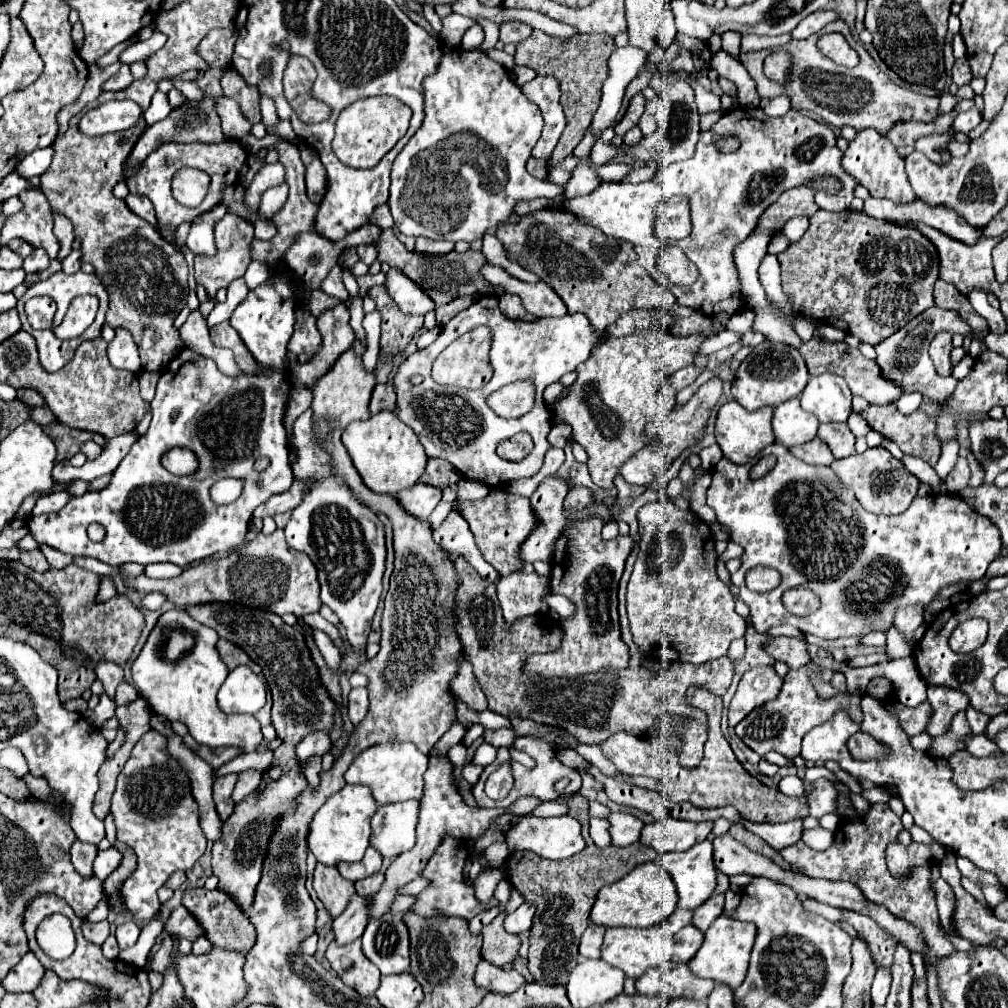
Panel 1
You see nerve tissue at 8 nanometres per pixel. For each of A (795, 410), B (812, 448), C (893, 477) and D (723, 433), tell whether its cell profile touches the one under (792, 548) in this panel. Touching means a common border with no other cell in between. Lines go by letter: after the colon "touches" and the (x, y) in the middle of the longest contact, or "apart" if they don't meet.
A: touches (782, 444)
B: touches (805, 461)
C: touches (860, 502)
D: touches (751, 459)

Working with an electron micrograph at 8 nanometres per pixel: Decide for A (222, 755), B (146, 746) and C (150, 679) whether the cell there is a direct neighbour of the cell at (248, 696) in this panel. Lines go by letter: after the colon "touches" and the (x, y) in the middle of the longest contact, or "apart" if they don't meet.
A: apart
B: apart
C: touches (218, 704)

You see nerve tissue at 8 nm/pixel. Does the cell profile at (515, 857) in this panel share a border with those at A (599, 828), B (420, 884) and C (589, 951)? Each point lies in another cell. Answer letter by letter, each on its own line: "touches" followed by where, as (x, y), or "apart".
A: touches (592, 838)
B: apart
C: touches (580, 939)

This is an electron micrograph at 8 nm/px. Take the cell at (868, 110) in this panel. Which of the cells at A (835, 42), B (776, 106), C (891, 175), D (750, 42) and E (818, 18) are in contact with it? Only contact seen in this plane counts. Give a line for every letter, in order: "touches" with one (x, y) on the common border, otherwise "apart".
A: touches (848, 45)
B: touches (779, 95)
C: touches (874, 129)
D: touches (756, 50)
E: touches (817, 31)

